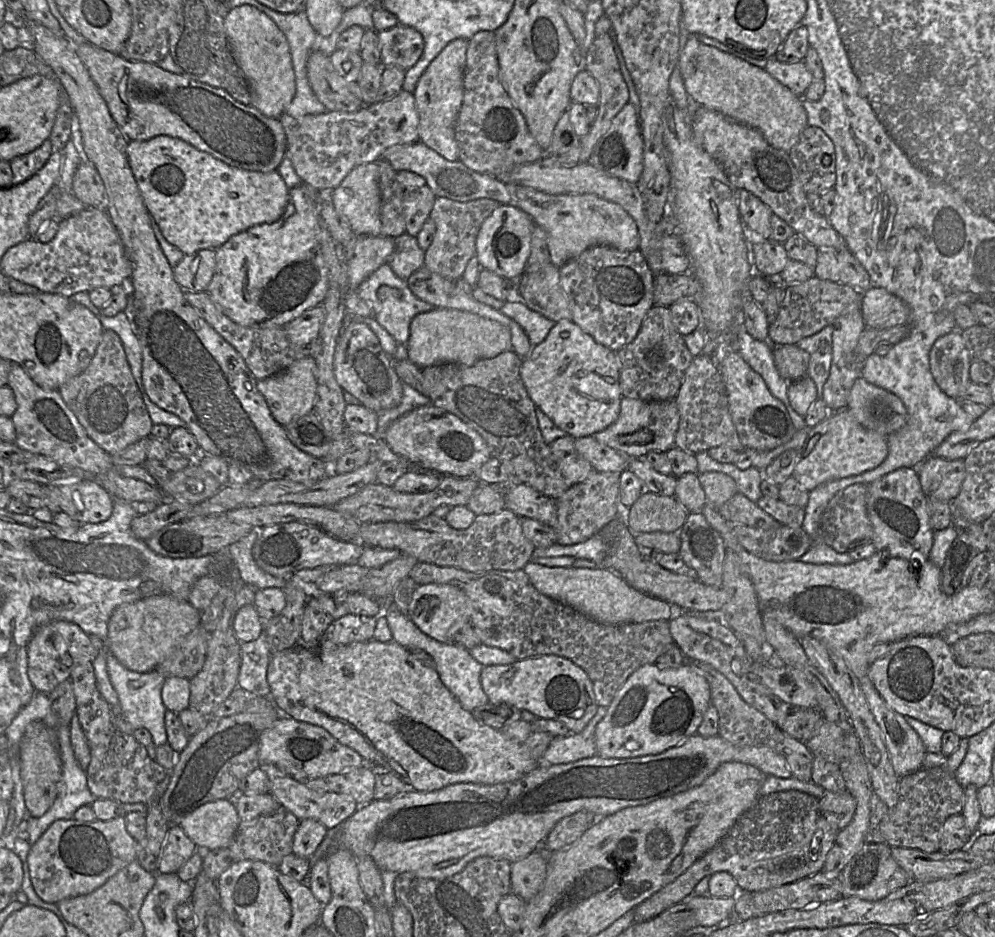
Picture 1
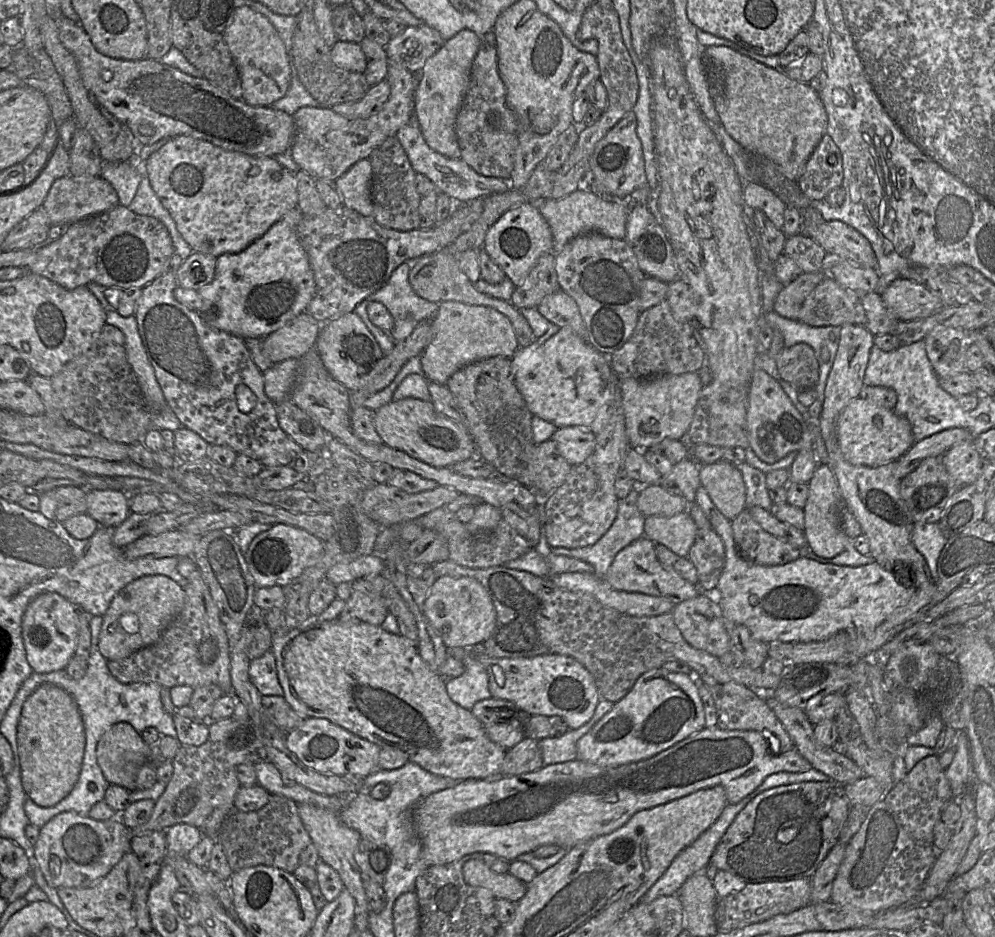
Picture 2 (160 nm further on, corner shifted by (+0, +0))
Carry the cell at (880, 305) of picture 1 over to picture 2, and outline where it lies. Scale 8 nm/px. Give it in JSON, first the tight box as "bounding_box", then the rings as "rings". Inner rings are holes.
{"bounding_box":[881,277,944,321],"rings":[[[902,277],[891,282],[881,293],[881,298],[892,317],[904,321],[922,319],[944,308],[941,299],[924,285]]]}

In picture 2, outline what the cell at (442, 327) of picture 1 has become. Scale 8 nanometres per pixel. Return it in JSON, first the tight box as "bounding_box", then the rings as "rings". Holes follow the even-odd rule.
{"bounding_box":[420,301,520,385],"rings":[[[447,301],[439,303],[438,310],[431,318],[432,338],[420,355],[423,375],[429,382],[446,385],[447,380],[459,369],[492,357],[512,358],[520,348],[513,326],[499,311],[485,306],[468,305]]]}

